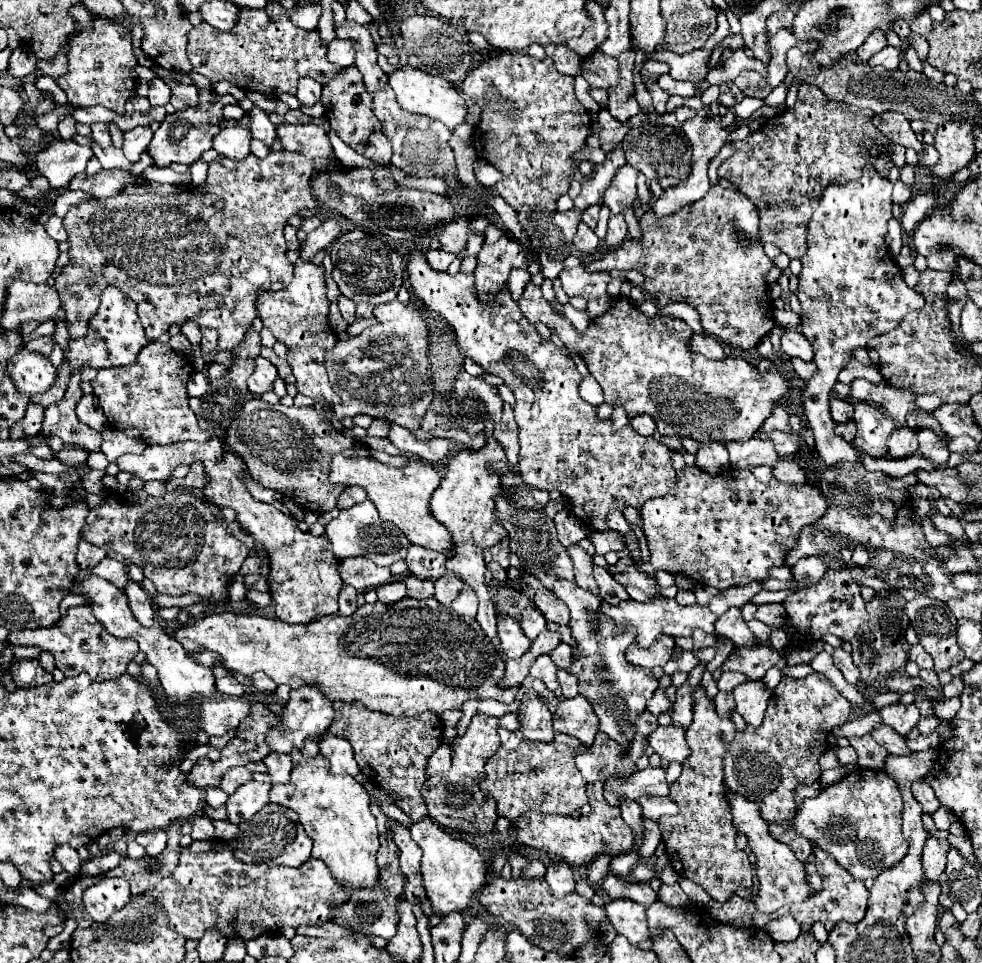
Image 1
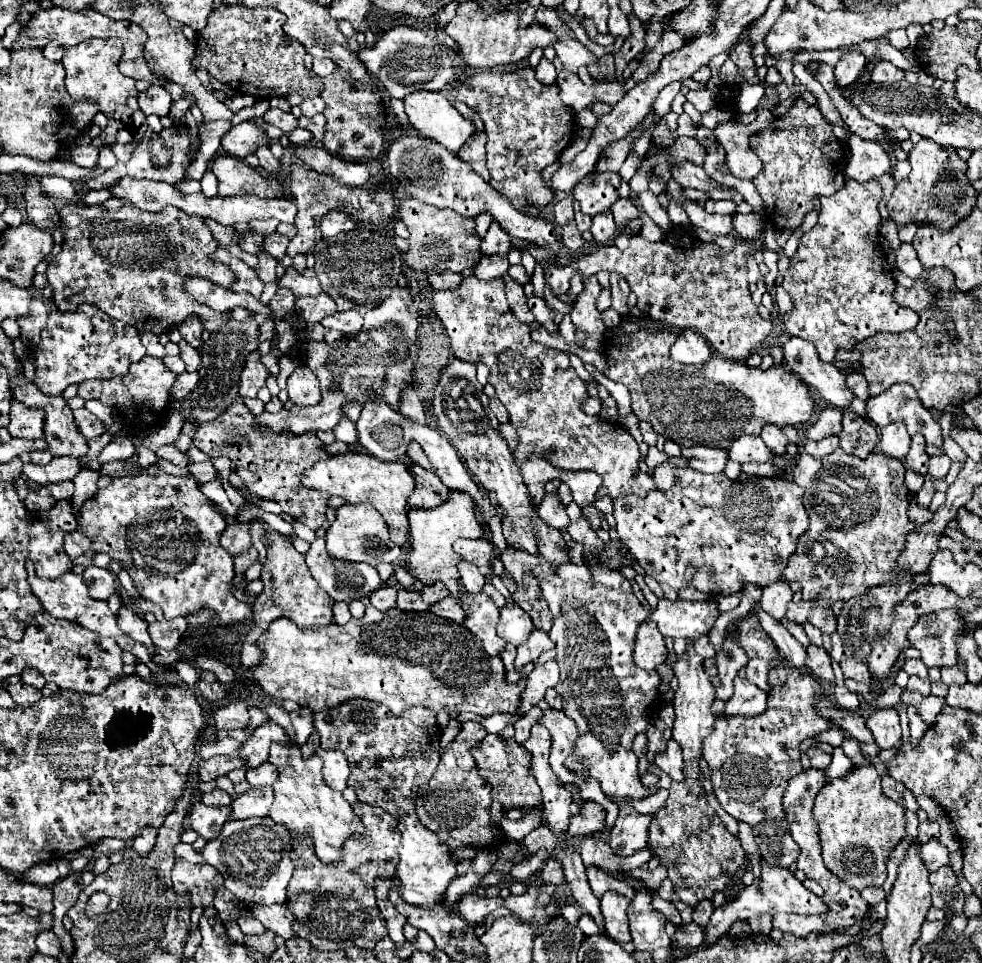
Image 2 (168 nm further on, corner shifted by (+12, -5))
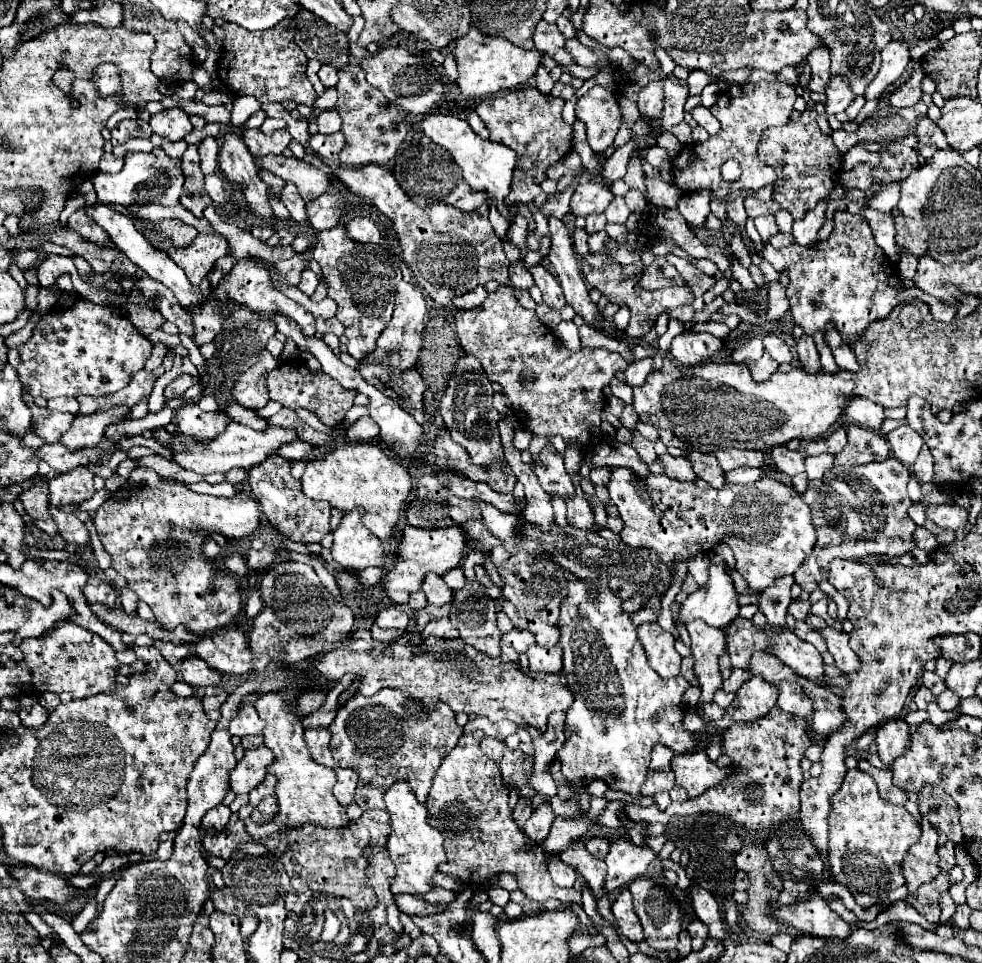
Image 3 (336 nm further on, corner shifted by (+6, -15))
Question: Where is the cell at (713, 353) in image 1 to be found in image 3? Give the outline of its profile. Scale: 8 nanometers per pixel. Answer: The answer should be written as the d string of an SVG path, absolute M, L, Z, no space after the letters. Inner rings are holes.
M682 333L674 337L670 355L678 365L698 365L722 349L722 341L710 333Z

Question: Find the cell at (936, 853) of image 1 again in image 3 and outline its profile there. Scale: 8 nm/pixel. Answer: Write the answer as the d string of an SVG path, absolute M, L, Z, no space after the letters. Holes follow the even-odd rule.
M946 841L944 845L938 847L938 867L942 871L950 871L954 865L956 865L956 857L954 857L954 843L952 841Z

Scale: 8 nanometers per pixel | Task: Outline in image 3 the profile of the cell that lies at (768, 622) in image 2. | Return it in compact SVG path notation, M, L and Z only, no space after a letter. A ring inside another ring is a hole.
M784 575L770 587L766 587L762 593L758 593L758 607L764 611L770 627L784 627L786 609L792 603L790 587L794 585L794 575Z

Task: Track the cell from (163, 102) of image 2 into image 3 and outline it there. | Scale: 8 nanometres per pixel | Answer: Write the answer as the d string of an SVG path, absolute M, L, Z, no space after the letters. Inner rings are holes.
M170 109L150 117L150 127L156 135L166 137L168 141L180 141L192 131L192 123L182 109Z

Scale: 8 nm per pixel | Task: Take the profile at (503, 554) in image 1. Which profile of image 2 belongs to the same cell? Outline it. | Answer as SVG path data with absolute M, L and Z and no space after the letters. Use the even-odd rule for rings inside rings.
M460 539L454 543L456 553L462 555L464 561L474 563L482 575L492 573L492 559L494 559L494 545L488 539Z

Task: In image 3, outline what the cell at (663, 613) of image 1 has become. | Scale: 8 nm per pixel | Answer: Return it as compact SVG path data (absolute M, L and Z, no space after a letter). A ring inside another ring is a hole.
M724 561L716 565L710 563L706 585L684 601L680 621L688 623L692 619L702 619L708 625L722 629L738 615L738 611L738 593L732 577L728 575L728 565Z

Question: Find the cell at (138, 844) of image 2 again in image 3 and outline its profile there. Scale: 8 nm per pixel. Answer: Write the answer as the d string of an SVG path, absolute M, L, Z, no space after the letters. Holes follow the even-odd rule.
M176 831L162 833L162 835L160 835L160 847L158 847L158 851L154 853L154 857L156 857L156 859L162 859L162 861L170 859L172 849L174 849L174 835L176 835Z

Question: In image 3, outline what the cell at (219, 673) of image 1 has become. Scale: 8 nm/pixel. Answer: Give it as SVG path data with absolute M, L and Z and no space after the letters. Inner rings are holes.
M206 697L204 699L204 711L206 711L206 715L212 721L218 721L220 719L220 705L222 703L224 703L224 699L218 699L218 697Z

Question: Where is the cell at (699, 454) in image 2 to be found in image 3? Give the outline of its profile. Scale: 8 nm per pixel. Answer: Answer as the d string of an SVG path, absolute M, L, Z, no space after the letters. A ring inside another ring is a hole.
M670 453L658 455L658 459L664 465L664 475L670 479L680 479L680 481L694 481L698 479L690 461L686 457L672 457Z

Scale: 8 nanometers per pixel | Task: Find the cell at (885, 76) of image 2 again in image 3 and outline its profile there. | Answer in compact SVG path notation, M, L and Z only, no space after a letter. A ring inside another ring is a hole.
M916 63L912 77L904 85L900 85L900 89L894 91L894 95L888 95L888 101L894 107L912 107L912 105L916 105L922 99L922 87L920 87L922 77L924 75L920 71L920 63Z

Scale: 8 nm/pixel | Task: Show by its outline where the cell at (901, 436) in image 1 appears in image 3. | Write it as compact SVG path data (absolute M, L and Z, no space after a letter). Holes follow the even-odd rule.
M900 425L898 429L890 431L888 433L888 441L890 441L892 455L898 461L902 461L906 467L910 467L916 461L920 449L924 445L922 437L912 427L908 427L908 425Z

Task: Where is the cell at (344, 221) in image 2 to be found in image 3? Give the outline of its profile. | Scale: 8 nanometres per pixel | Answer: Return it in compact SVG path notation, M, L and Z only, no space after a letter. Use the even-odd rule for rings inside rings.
M354 217L346 225L346 229L348 229L348 235L358 243L380 243L380 239L382 239L376 223L366 217Z

